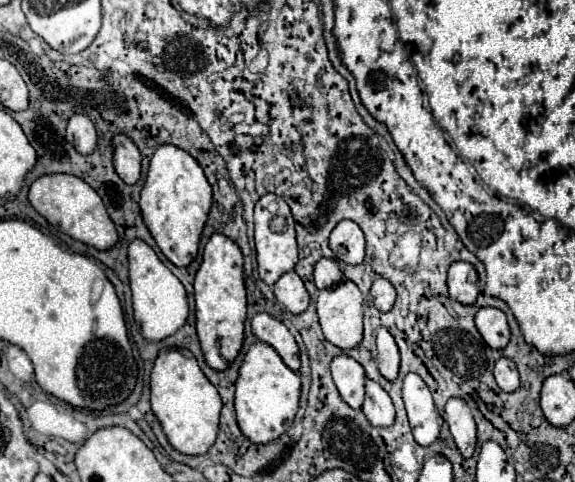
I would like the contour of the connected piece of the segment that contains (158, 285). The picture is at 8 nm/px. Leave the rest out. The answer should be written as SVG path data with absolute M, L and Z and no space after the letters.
M132 240L128 246L128 268L130 268L130 290L134 320L140 326L140 334L146 340L158 342L174 334L188 316L188 296L182 282L160 262L156 252L144 240Z

